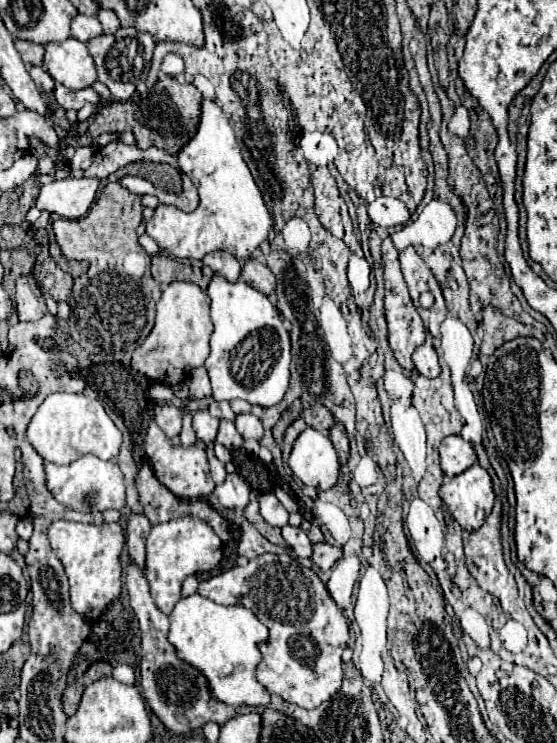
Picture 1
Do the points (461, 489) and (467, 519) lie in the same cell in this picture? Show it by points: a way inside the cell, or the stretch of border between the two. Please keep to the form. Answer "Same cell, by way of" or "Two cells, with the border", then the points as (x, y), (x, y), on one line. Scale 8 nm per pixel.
Same cell, by way of (469, 504)

